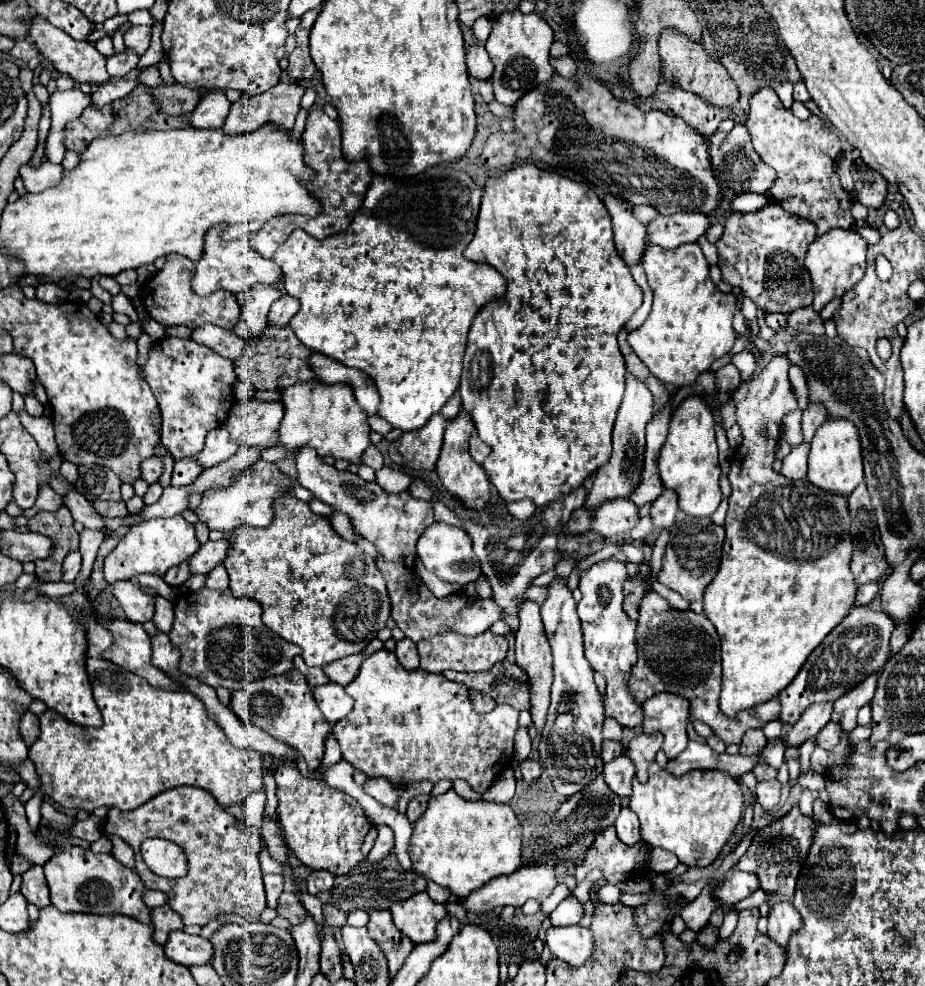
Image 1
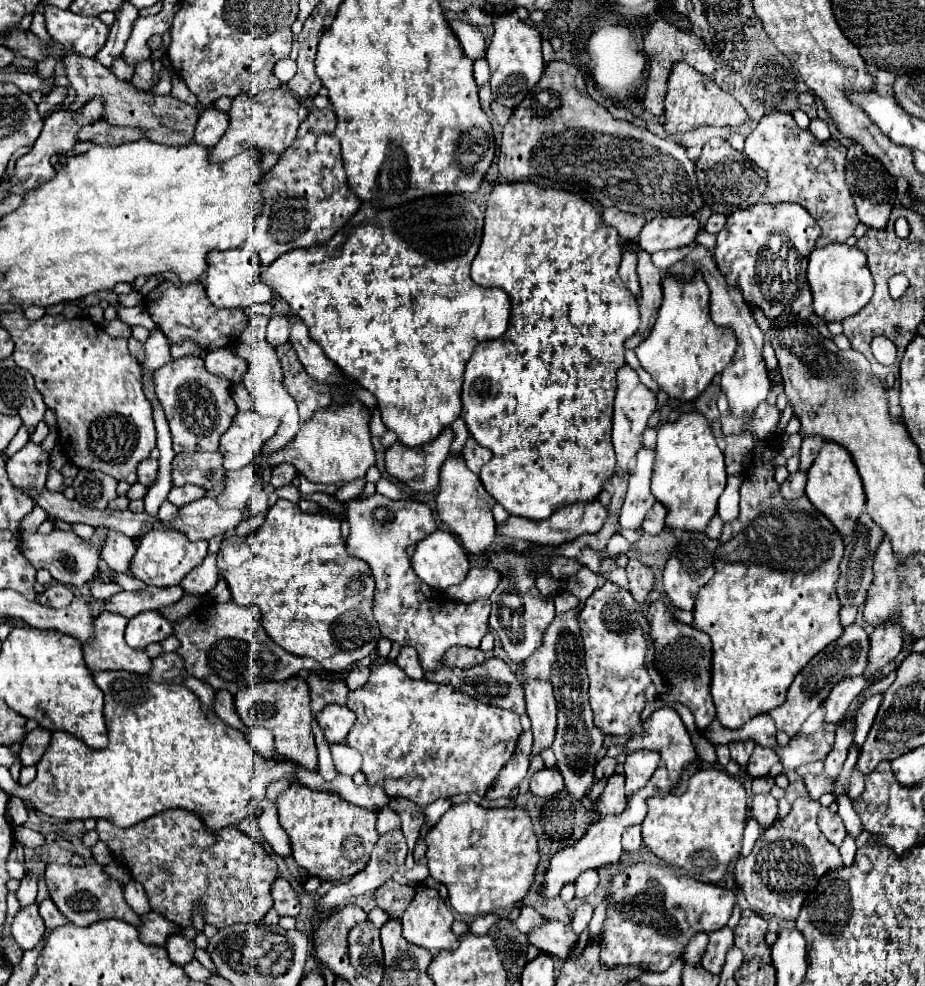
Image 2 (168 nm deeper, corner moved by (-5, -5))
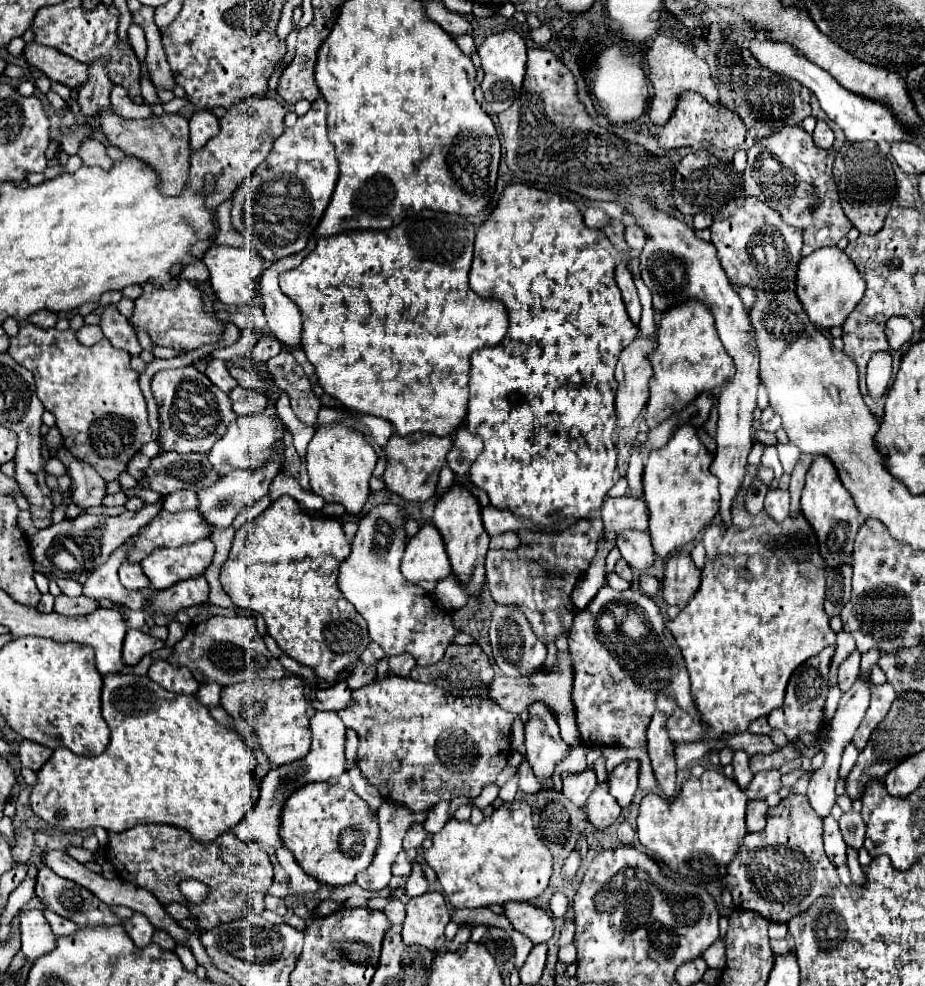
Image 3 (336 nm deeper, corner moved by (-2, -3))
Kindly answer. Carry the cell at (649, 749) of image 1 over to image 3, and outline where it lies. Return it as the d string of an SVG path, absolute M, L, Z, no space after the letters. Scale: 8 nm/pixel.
M624 760L608 776L610 794L618 800L622 808L628 808L632 804L634 792L638 788L638 772L640 772L638 760Z

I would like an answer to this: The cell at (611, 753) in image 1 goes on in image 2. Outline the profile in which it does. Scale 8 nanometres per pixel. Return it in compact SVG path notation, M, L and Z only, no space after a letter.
M609 756L601 758L601 760L595 764L595 768L593 768L595 780L601 780L601 778L607 778L607 776L611 776L611 774L613 774L613 770L615 770L615 766L617 766L615 758L609 758Z

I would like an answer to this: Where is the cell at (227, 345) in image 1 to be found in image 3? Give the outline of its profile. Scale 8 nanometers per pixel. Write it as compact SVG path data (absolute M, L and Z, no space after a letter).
M210 360L204 374L212 380L212 384L216 384L216 386L218 386L220 390L224 390L224 392L230 392L230 390L238 384L238 382L230 376L228 366L226 366L226 362L222 362L222 360Z

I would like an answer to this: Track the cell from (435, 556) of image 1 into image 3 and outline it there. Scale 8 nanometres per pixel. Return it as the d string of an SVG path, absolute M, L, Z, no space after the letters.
M424 524L420 532L410 538L402 558L402 574L426 592L432 592L440 580L452 574L446 546L434 524Z

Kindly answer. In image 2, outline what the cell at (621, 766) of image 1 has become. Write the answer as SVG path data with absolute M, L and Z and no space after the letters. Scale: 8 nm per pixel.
M613 774L607 780L605 790L595 802L583 802L583 806L591 812L597 812L599 816L609 816L609 814L621 814L627 804L627 796L623 794L623 782L625 778L621 774Z

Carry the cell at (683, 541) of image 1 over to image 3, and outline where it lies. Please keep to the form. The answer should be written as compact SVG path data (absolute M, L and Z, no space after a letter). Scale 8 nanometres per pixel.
M688 552L672 554L664 566L664 600L670 606L684 608L700 586L702 570L692 562Z

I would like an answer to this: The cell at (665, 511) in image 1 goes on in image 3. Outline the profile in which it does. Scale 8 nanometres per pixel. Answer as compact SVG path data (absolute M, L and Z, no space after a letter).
M606 498L602 504L602 520L604 528L612 532L620 532L624 528L648 530L648 510L644 498Z

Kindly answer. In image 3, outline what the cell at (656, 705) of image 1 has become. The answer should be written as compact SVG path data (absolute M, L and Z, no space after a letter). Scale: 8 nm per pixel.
M658 712L652 716L648 730L648 754L652 760L654 776L664 790L666 796L674 796L676 792L676 754L674 754L674 742L668 736L666 730L666 714Z

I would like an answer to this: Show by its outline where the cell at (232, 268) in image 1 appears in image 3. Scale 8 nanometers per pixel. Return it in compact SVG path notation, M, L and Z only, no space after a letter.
M212 244L202 262L210 270L210 286L218 302L228 306L246 306L258 294L258 278L264 270L264 260L252 248L232 248L232 246L218 246Z

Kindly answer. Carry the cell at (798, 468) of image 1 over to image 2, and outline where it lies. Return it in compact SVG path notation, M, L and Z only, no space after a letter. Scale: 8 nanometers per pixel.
M797 470L795 474L791 474L783 484L781 484L781 496L785 500L795 500L801 498L805 494L805 480L807 480L807 472Z

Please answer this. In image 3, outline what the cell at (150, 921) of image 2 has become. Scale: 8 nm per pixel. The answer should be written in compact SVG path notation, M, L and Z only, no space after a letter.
M136 912L132 918L124 920L122 926L124 926L124 930L128 932L128 936L134 940L134 944L136 944L138 948L148 946L148 944L152 942L154 932L156 932L156 928L154 928L154 926L148 922L148 918L146 918L144 914L140 914L140 912Z

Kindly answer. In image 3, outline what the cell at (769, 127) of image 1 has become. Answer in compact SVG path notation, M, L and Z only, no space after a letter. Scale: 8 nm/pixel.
M784 126L782 130L760 138L748 150L744 194L766 200L782 214L786 224L804 230L802 256L808 256L822 246L836 246L838 240L844 238L852 228L842 210L840 194L834 182L834 156L836 152L832 148L818 148L812 140L812 134L808 134L802 126Z

